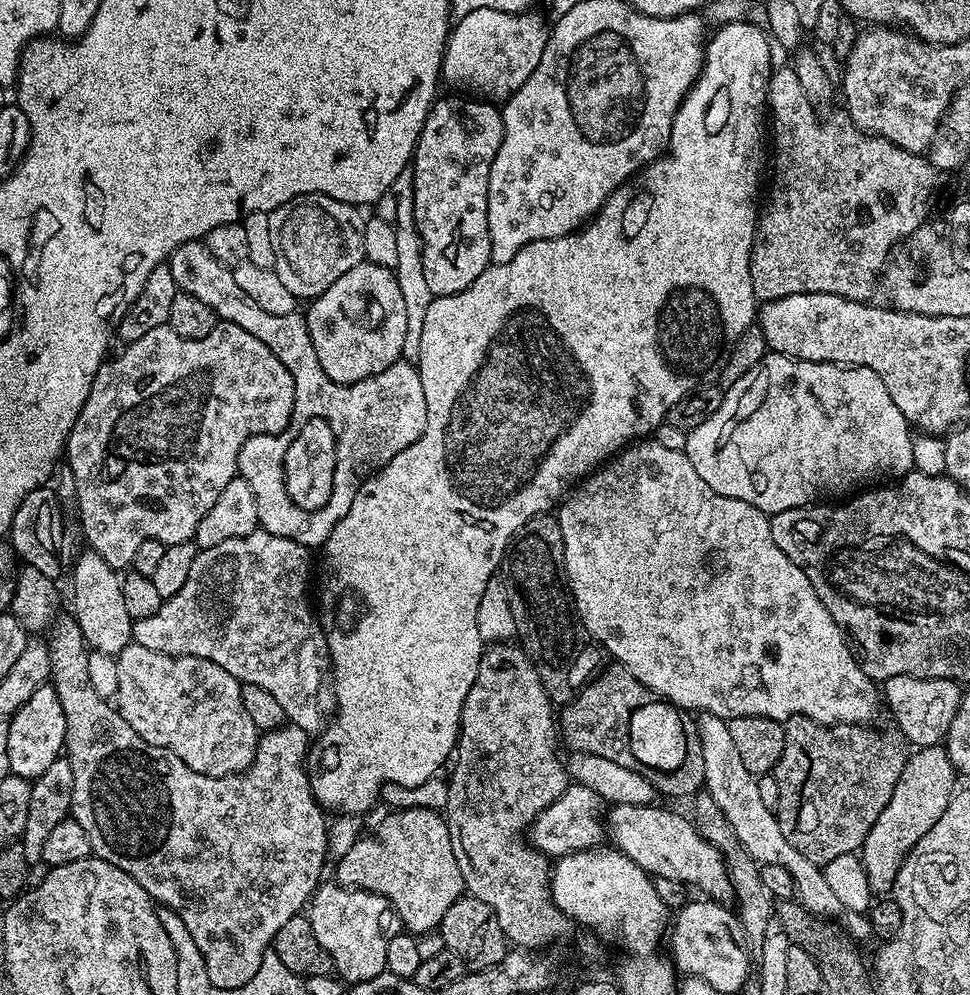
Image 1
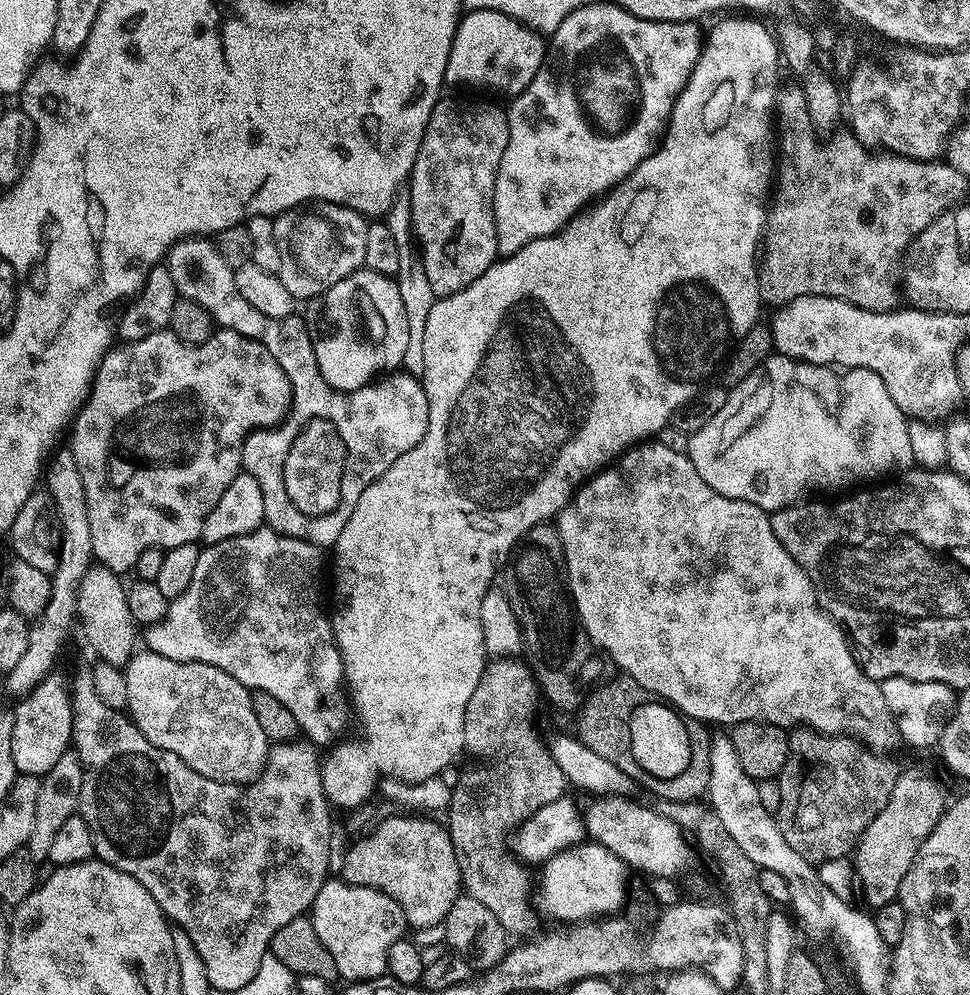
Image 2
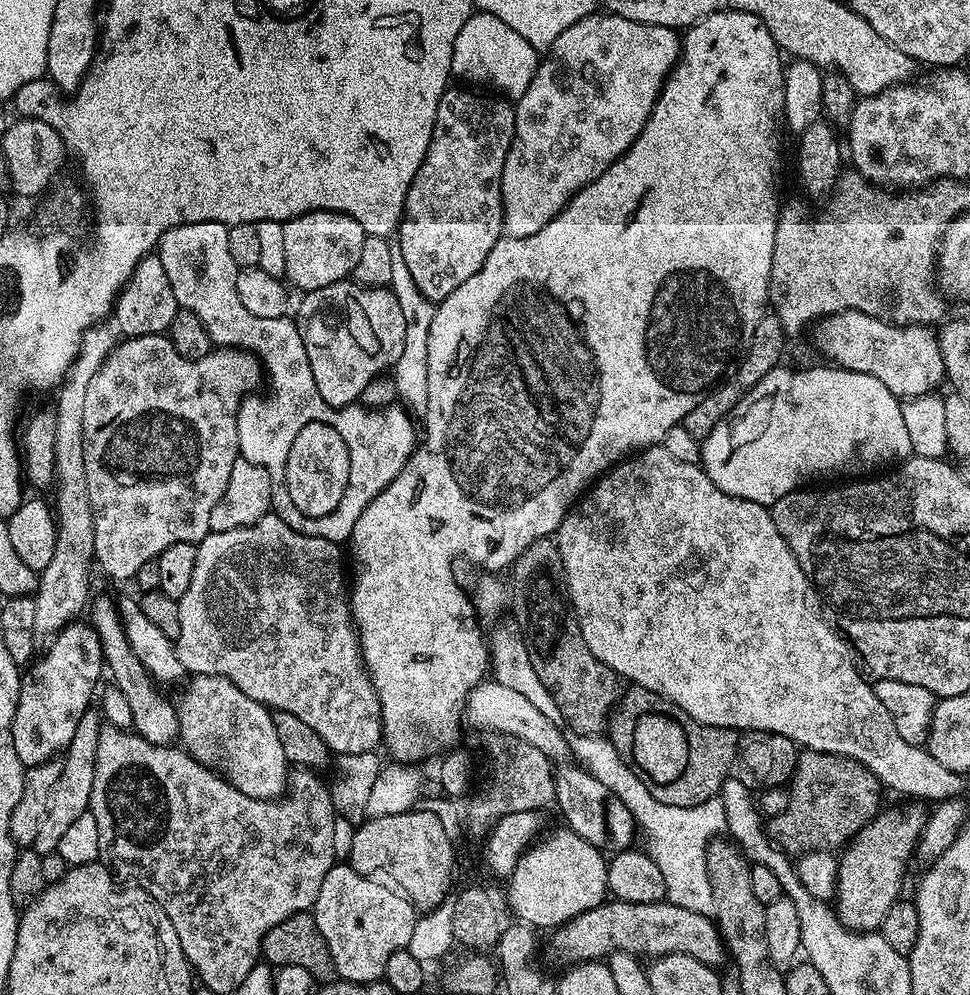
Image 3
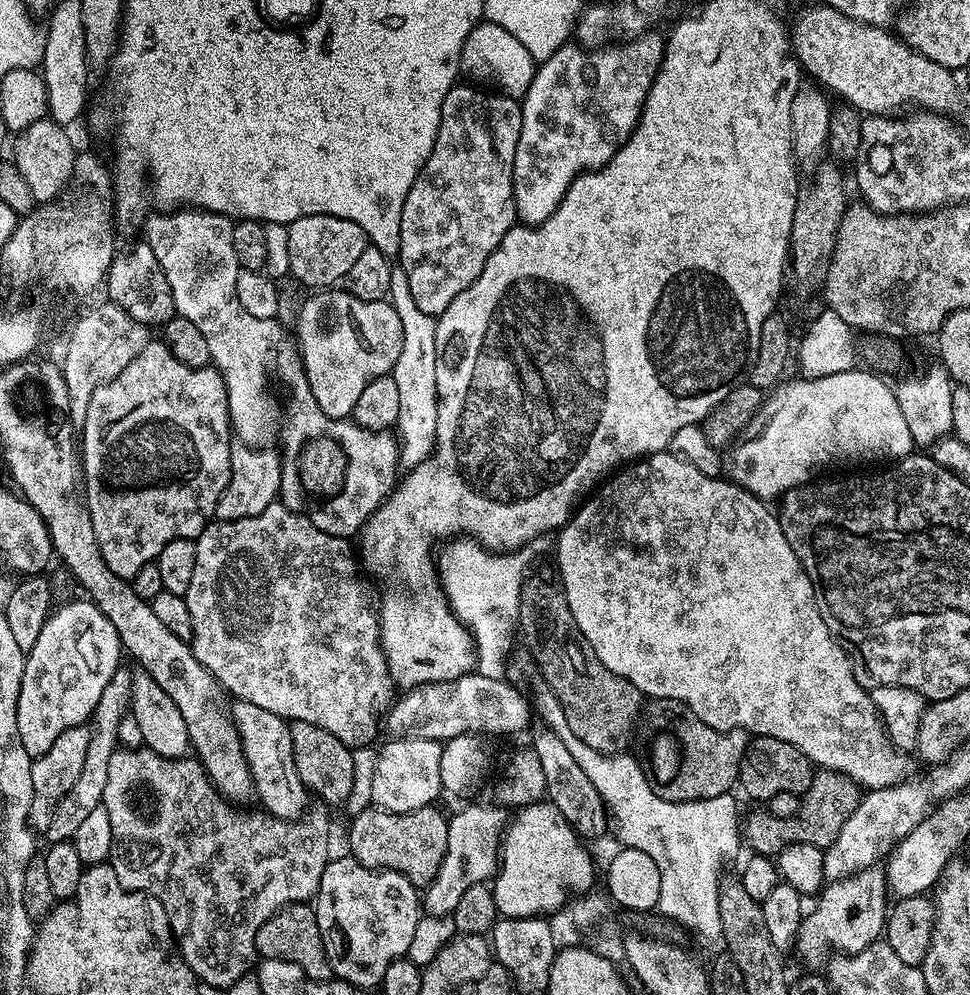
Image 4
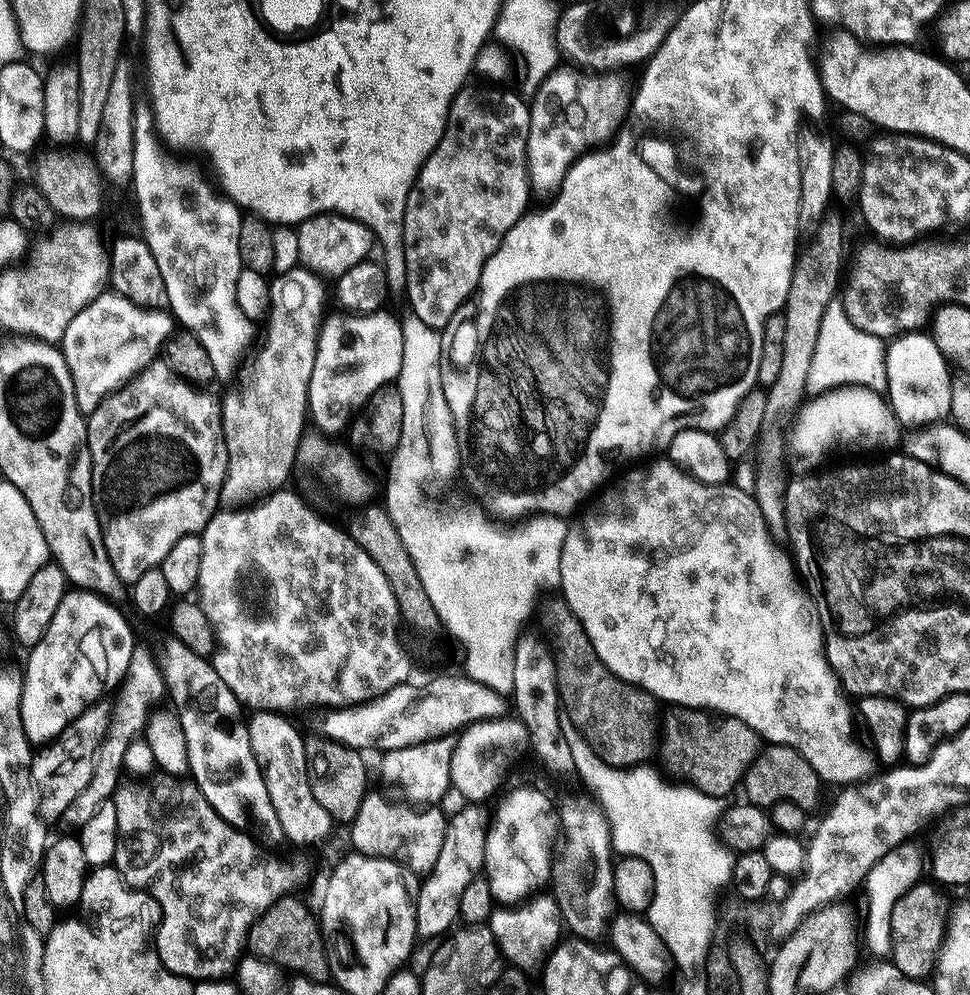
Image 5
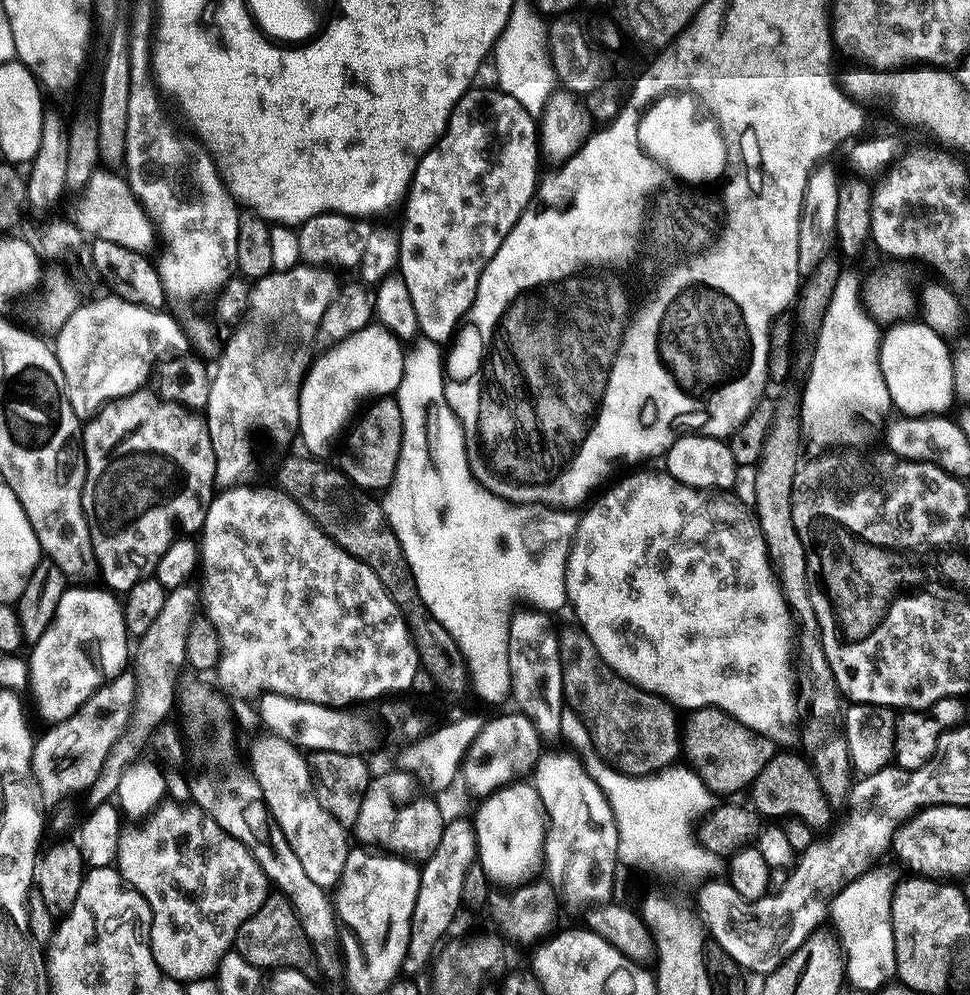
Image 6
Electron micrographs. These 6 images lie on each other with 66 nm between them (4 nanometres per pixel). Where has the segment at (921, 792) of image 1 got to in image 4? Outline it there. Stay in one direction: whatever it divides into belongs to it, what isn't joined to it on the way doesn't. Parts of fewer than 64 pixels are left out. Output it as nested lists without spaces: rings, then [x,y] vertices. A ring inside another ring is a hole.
[[[880,866],[863,868],[853,876],[825,883],[814,903],[816,909],[803,917],[794,945],[794,952],[797,952],[812,970],[819,969],[816,967],[825,963],[829,955],[828,948],[833,948],[831,951],[836,954],[861,952],[884,936],[886,909],[890,904],[890,889],[885,869]]]

